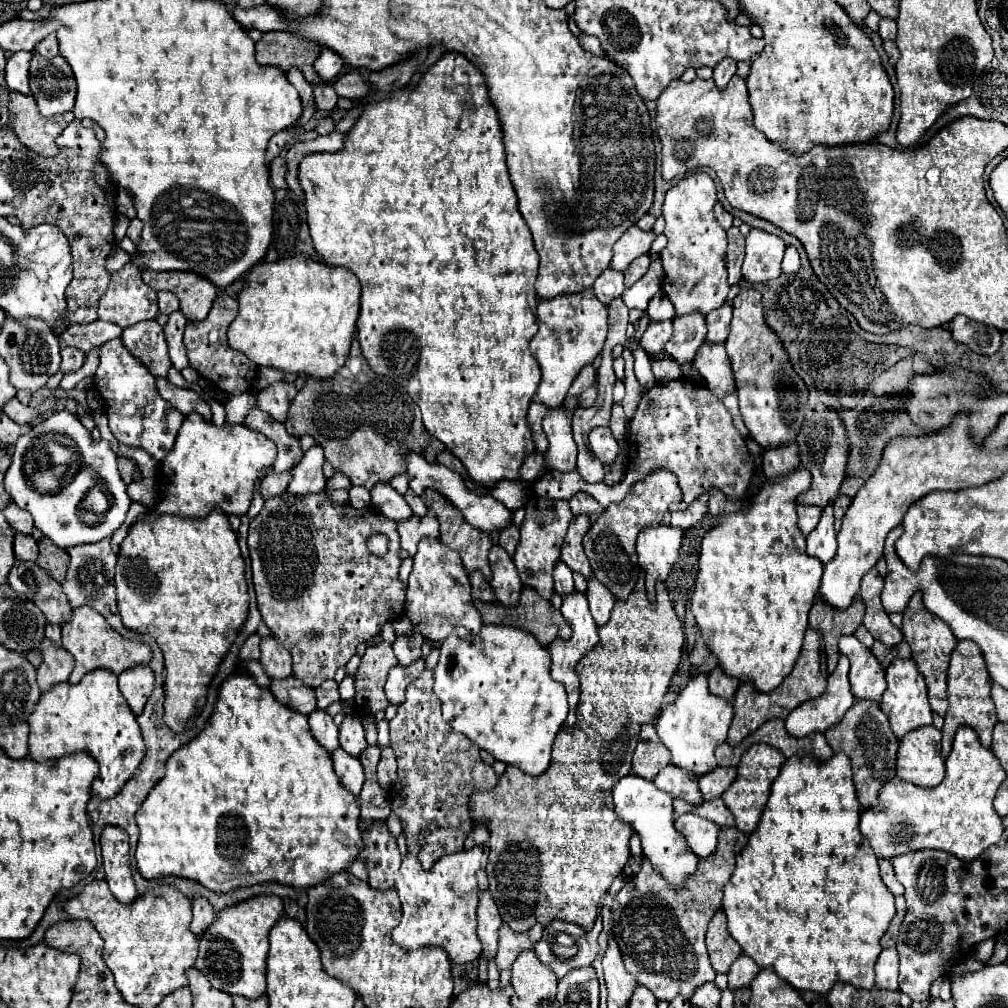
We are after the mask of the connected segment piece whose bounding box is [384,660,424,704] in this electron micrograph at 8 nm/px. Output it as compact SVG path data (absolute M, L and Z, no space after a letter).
M424 660L420 662L414 662L410 666L400 666L396 664L394 668L390 668L388 672L388 680L386 680L386 698L392 702L392 704L402 704L404 702L404 692L408 688L410 682L414 682L424 670Z

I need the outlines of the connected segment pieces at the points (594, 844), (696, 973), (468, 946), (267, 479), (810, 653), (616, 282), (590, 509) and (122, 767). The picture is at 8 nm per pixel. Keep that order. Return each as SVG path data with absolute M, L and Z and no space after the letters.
M656 582L656 600L650 602L644 588L634 588L626 600L618 600L606 626L598 630L600 642L576 664L580 676L578 718L572 728L562 728L552 746L552 762L540 776L528 776L508 766L492 790L476 790L470 796L470 810L480 812L490 822L486 874L490 892L500 908L502 920L518 932L534 922L548 926L554 918L578 922L590 930L600 908L600 900L612 880L630 858L628 840L632 828L620 820L612 804L612 786L630 774L630 760L640 736L640 726L650 724L662 710L662 698L678 668L684 645L683 623L678 620L664 582Z
M724 826L718 834L716 850L708 858L700 858L696 872L678 888L668 884L648 858L642 858L638 874L614 896L614 938L620 946L626 970L638 984L650 988L658 1000L670 1002L676 994L690 998L694 986L714 980L716 972L708 958L704 934L710 918L722 906L722 888L730 880L734 858L746 842L748 836L738 828Z
M474 846L470 850L446 854L434 862L430 870L424 870L412 852L402 858L400 876L394 884L402 902L402 920L392 932L392 940L396 944L406 950L442 946L456 964L466 964L480 956L482 946L476 936L476 870L482 866L482 852L482 846Z
M290 470L288 472L282 472L282 474L274 474L274 472L268 472L262 480L262 488L260 488L260 494L264 498L270 498L270 496L278 496L282 494L286 488L288 488L288 482L290 482L292 474Z
M812 628L806 630L796 674L798 676L792 674L792 676L784 678L784 682L770 694L758 694L756 686L752 682L742 682L734 694L734 718L732 718L726 742L734 744L734 746L740 744L750 732L754 732L758 726L762 726L770 718L782 718L784 720L790 714L790 710L794 710L798 704L812 700L826 690L828 672L826 672L826 662L822 662L822 634L818 630L812 630Z
M606 268L604 274L594 282L594 292L596 292L596 298L602 300L602 304L610 304L614 298L622 296L624 292L622 272Z
M586 492L574 494L574 496L570 498L570 508L572 508L574 516L578 516L578 514L588 514L588 516L592 516L592 514L600 514L600 512L602 512L602 506L600 506L590 494L586 494Z
M106 668L92 670L78 684L60 682L52 686L52 690L42 692L34 712L28 716L28 726L30 758L38 762L60 758L78 750L88 752L100 766L100 774L92 784L92 794L102 800L118 794L118 790L138 768L144 754L144 742L136 716L126 706L126 700L118 690L118 676Z

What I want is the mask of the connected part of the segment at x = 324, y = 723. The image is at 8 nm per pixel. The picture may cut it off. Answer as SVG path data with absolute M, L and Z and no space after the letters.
M314 710L308 714L308 724L312 736L326 748L326 750L336 750L338 746L338 728L332 722L332 716L326 710Z

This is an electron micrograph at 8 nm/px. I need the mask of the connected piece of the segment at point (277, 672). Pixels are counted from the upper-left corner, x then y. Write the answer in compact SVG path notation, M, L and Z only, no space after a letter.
M266 636L260 642L260 662L270 678L286 678L292 674L290 652L278 642L276 636Z

